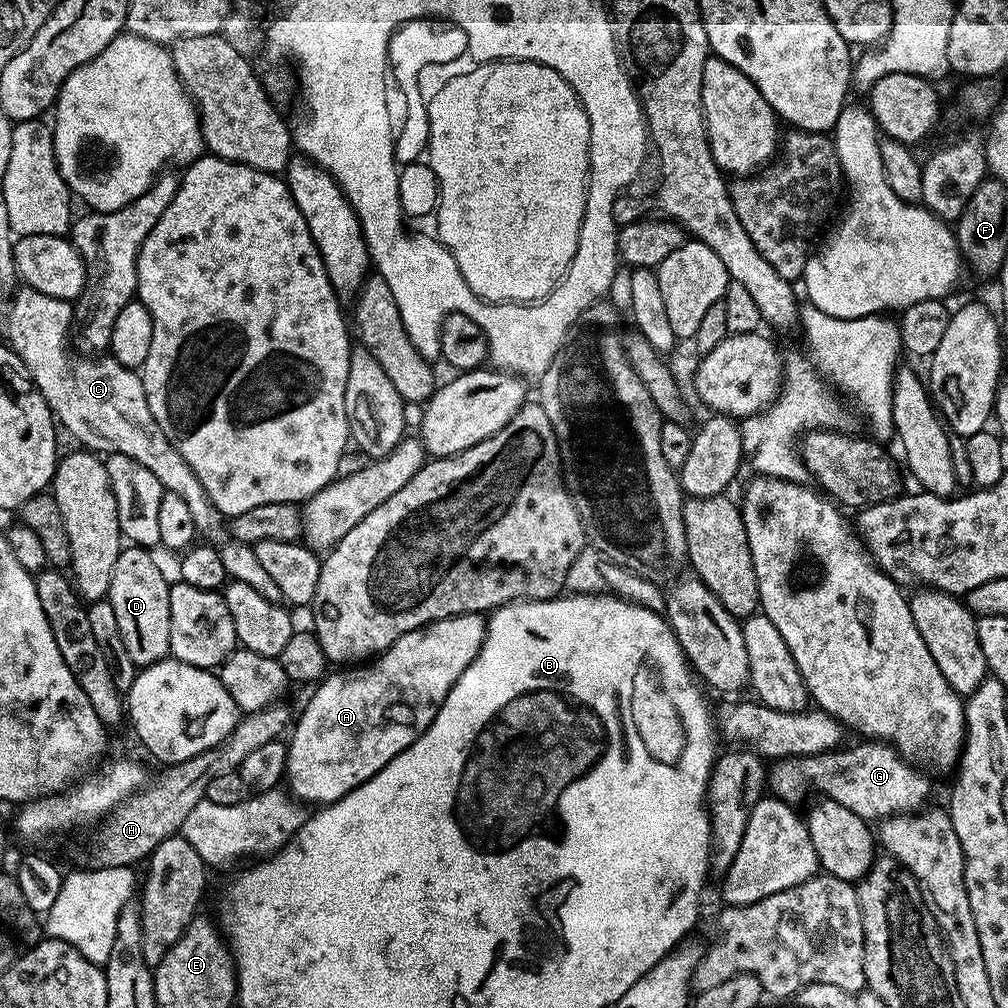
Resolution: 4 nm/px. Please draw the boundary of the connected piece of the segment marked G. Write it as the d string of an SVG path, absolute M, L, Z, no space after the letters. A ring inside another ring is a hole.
M860 743L864 744L854 745L849 752L833 750L819 752L816 756L788 756L785 760L775 761L766 776L771 795L796 806L816 784L817 793L821 797L846 806L847 810L852 810L867 822L879 822L889 816L915 814L929 803L931 782L922 773L915 772L920 770L905 760L891 744Z

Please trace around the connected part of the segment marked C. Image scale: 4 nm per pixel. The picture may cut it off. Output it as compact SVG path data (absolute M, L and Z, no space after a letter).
M20 286L20 289L13 294L12 301L4 308L5 337L3 336L3 339L12 351L17 352L22 358L26 370L32 376L32 381L36 383L36 389L42 394L42 398L46 398L57 425L63 431L65 428L80 443L77 445L83 446L85 449L97 454L111 454L113 452L126 454L126 458L134 458L134 462L142 462L142 466L146 466L146 470L150 470L154 474L154 478L158 478L158 482L162 482L165 492L178 494L178 498L182 498L186 502L186 506L189 507L190 514L194 518L197 533L201 537L206 536L204 538L207 541L218 546L222 566L226 566L228 577L238 582L246 582L246 586L258 590L258 594L262 594L262 598L279 601L281 594L278 586L258 562L255 547L226 538L225 517L221 516L220 511L210 502L206 490L202 490L202 482L198 482L194 470L190 470L190 466L184 461L182 454L178 454L178 450L174 450L174 446L168 441L166 434L162 434L162 426L158 426L158 422L154 422L154 414L150 414L150 406L146 402L146 390L141 373L135 368L122 366L108 354L101 355L99 358L89 358L87 355L77 354L75 351L68 352L70 333L73 328L74 308L69 301L50 298L46 294L38 294L38 290L27 286Z

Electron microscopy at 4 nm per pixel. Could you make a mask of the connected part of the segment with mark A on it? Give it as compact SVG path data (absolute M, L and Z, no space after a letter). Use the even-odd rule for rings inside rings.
M467 612L466 614L458 614L450 618L442 618L441 620L435 620L433 624L425 624L423 628L415 628L406 634L402 634L402 638L395 640L385 652L381 652L379 656L375 657L371 662L365 663L363 666L356 666L351 670L336 670L336 673L333 671L331 674L325 675L324 679L319 681L319 683L311 689L311 692L313 691L312 697L309 698L308 705L301 710L300 717L298 717L297 720L295 717L294 727L290 732L292 740L289 739L287 741L287 791L291 793L297 801L303 802L305 805L323 806L333 804L338 798L350 794L350 790L362 786L362 782L366 782L378 770L382 770L403 748L410 747L411 744L432 725L434 718L438 714L438 710L442 706L442 702L446 702L446 694L450 694L454 682L458 682L458 678L462 678L466 666L470 666L470 662L474 662L474 658L479 654L480 647L484 641L484 635L487 633L488 626L485 617L479 612Z

